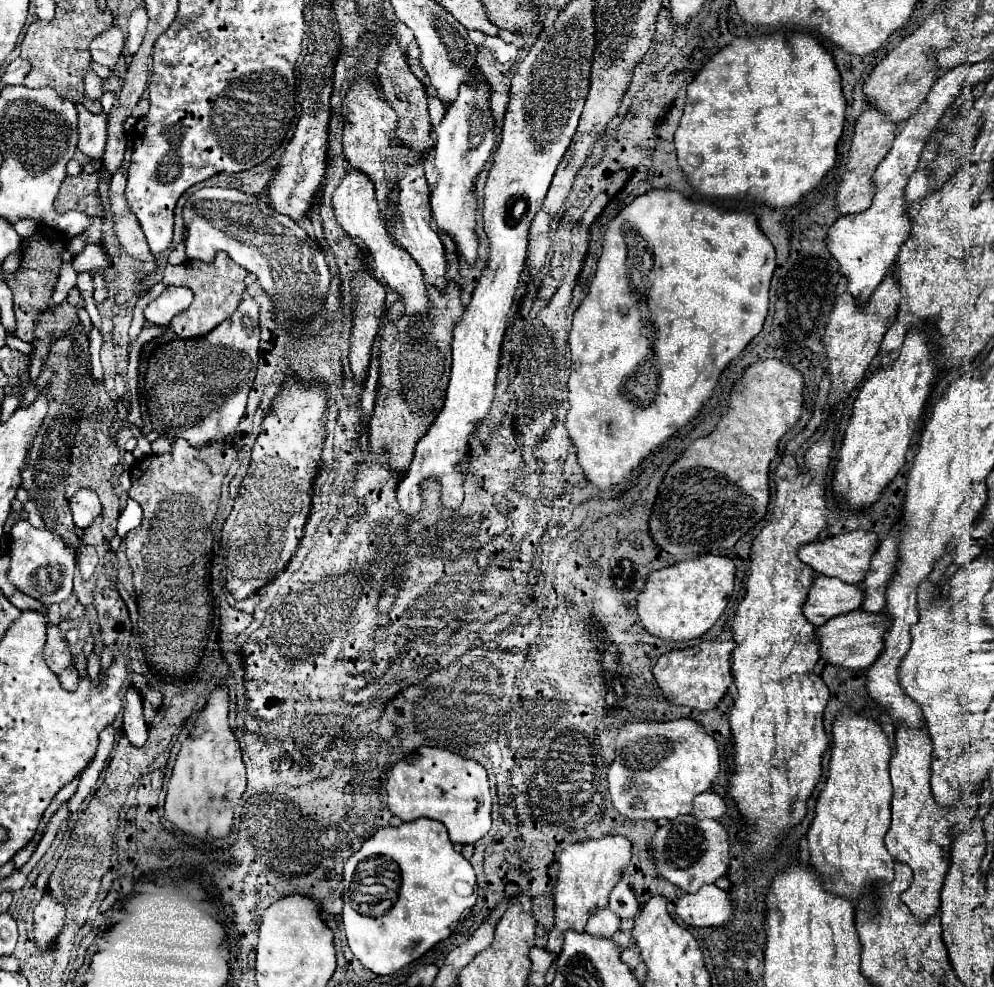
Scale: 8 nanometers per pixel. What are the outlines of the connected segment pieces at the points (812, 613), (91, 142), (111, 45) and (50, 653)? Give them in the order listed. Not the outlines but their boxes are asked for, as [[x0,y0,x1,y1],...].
[[804,577,864,627],[78,92,115,159],[90,25,124,69],[44,623,72,675]]

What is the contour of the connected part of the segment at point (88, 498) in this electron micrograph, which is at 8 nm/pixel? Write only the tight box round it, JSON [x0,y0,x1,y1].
[70,489,102,529]

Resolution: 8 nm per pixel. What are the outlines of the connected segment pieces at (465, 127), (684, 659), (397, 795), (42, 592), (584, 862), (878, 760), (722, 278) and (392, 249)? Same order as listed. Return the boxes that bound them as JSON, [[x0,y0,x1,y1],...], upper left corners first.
[[430,81,496,265],[654,641,732,709],[388,747,492,845],[6,519,76,607],[546,835,632,953],[808,703,894,903],[566,191,776,491],[332,169,430,315]]

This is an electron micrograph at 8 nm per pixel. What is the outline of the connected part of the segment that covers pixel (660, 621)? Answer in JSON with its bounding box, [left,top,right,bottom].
[638,553,736,641]

